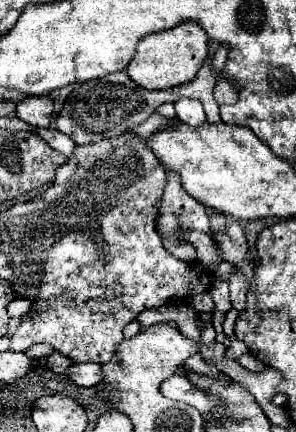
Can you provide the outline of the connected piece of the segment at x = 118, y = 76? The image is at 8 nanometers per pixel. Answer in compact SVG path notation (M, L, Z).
M209 42L209 56L205 58L205 64L201 66L201 72L197 72L197 80L191 80L189 84L183 84L181 88L159 90L159 92L151 92L151 90L145 90L145 88L133 84L133 80L125 72L115 72L115 74L109 74L105 78L97 78L97 80L91 80L91 82L85 82L85 84L77 84L75 90L65 100L65 106L63 106L61 116L57 118L55 126L57 126L59 132L67 134L75 144L91 144L91 142L99 142L103 138L113 138L113 136L125 134L135 124L147 120L155 112L155 108L161 106L163 102L177 102L183 96L201 100L207 114L211 114L211 112L215 112L213 88L221 78L227 80L237 92L241 90L241 86L235 80L225 78L223 72L215 74L215 68L213 68L213 42Z

